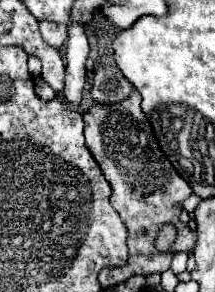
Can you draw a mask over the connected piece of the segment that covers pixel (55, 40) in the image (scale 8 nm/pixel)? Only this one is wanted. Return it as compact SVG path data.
M40 21L40 35L50 47L60 49L62 43L66 41L66 27L56 27L56 23Z

